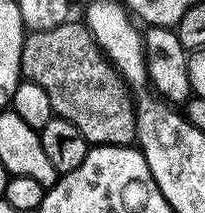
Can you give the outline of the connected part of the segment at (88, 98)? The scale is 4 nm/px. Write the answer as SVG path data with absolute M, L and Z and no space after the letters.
M67 22L56 30L31 32L22 51L22 74L36 82L52 101L54 115L72 122L91 146L95 144L135 143L135 99L118 69L102 53L100 45L85 23Z

